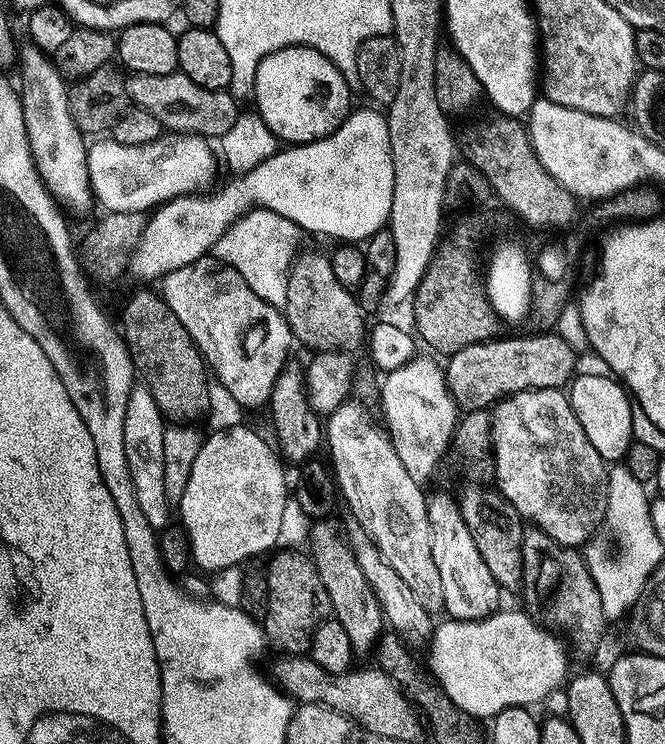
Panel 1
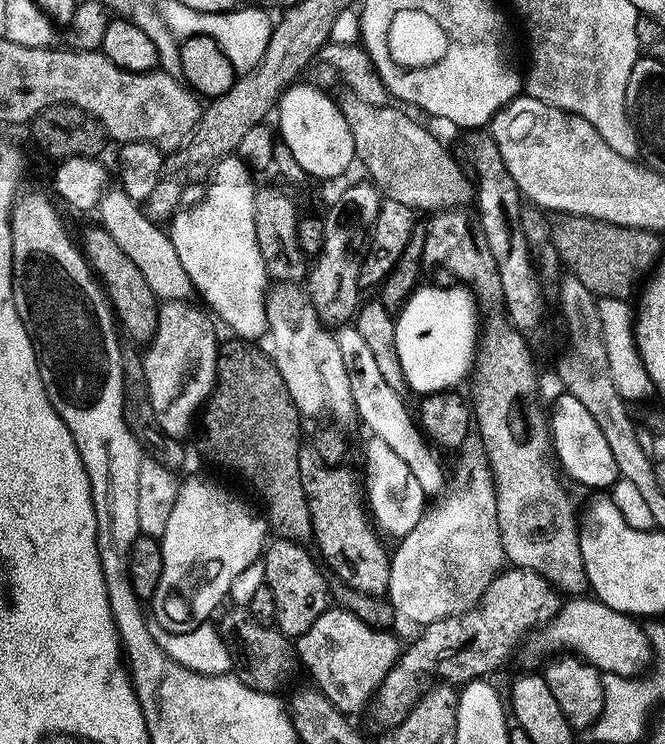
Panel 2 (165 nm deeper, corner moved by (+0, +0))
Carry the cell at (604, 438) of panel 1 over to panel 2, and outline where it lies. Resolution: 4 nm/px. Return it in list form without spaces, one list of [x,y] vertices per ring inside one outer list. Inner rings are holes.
[[[567,392],[560,393],[557,398],[554,408],[550,410],[549,415],[549,431],[552,434],[553,453],[561,471],[563,470],[576,482],[588,487],[596,488],[592,490],[606,490],[613,487],[614,483],[619,480],[619,472],[617,470],[616,461],[608,441],[604,437],[600,426],[596,424],[596,420],[592,418],[592,414],[588,412],[587,408],[577,400],[572,394]]]

